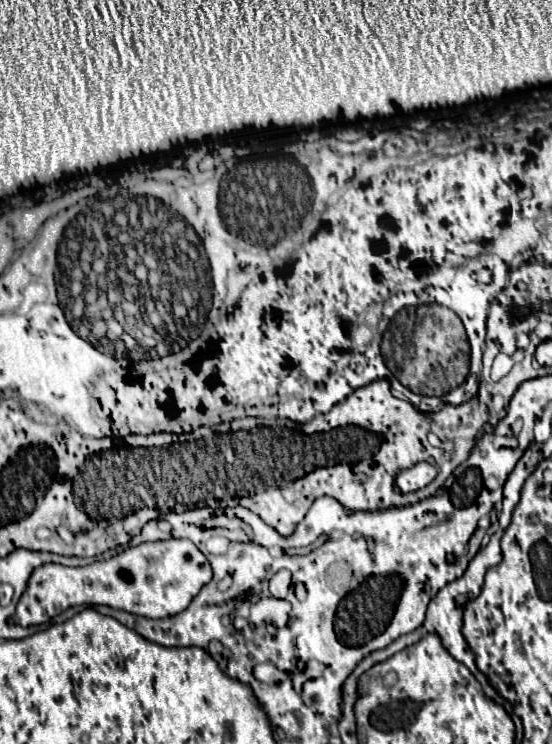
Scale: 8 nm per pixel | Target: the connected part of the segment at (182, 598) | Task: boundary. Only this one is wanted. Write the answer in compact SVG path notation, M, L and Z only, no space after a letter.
M169 538L159 542L143 542L109 560L89 566L39 566L27 584L19 604L17 620L21 626L43 624L61 610L77 604L111 606L137 616L167 618L183 612L199 594L201 586L211 580L211 566L205 554L187 538Z

